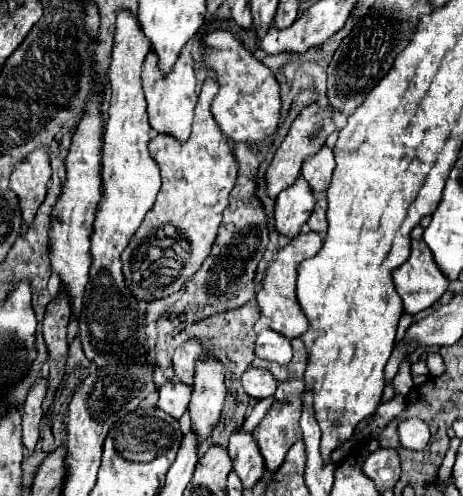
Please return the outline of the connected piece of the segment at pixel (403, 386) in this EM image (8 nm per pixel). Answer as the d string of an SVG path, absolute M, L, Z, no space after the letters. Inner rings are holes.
M402 361L400 363L400 369L398 369L396 377L394 377L394 387L396 387L396 391L400 395L406 395L412 389L412 385L414 383L412 383L412 373L410 373L410 363Z

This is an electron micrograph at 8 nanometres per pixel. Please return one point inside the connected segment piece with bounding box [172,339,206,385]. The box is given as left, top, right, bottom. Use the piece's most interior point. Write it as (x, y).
(187, 354)

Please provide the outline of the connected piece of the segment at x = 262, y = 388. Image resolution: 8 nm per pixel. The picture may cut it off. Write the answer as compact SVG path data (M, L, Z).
M250 367L244 375L242 375L242 387L244 391L254 397L254 399L264 399L264 397L270 397L274 395L276 391L276 379L264 371L264 369L254 369Z

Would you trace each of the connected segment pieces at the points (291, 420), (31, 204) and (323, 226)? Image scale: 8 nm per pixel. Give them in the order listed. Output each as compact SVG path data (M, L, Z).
M288 399L286 403L274 401L264 419L252 431L270 473L282 465L288 449L302 439L302 431L298 427L300 409L300 399Z
M38 147L18 163L10 175L10 189L20 199L22 219L26 225L34 221L38 207L46 197L46 185L50 181L50 163L46 147Z
M326 197L318 199L318 203L316 203L316 207L314 207L314 211L312 211L312 215L306 223L308 223L310 231L314 231L318 235L326 233L326 229L328 229L328 223L326 223Z

